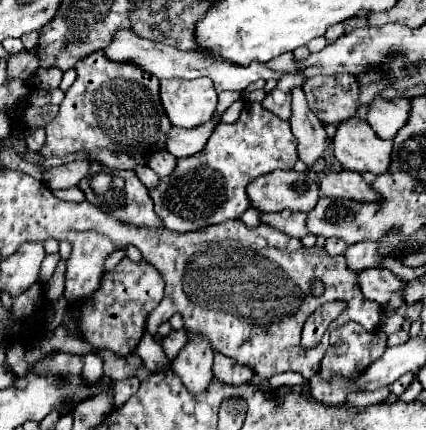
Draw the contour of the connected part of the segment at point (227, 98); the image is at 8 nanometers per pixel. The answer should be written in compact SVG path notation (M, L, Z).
M222 92L222 94L218 96L218 110L216 110L216 116L220 116L230 104L234 104L236 100L240 100L242 94L244 94L244 92Z

